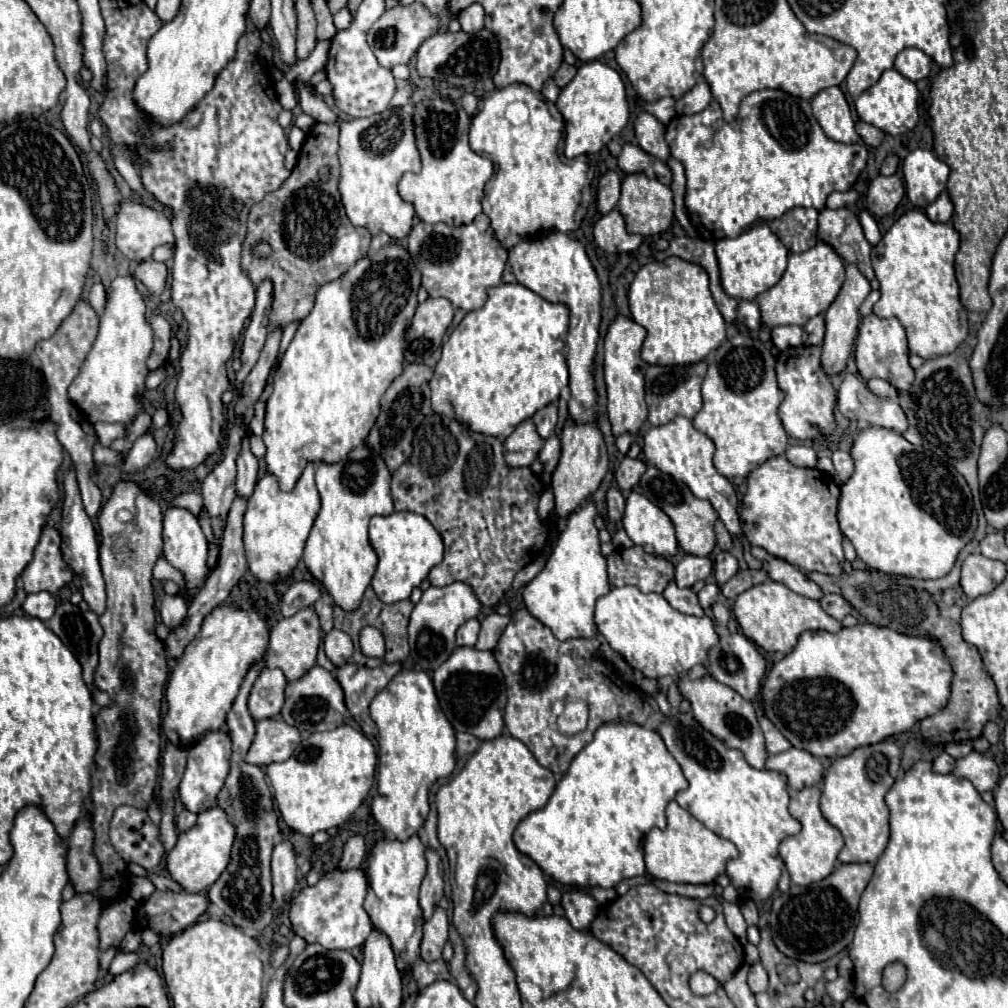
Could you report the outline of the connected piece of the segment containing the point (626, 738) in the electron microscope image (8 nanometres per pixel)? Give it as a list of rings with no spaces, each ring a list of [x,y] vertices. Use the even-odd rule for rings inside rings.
[[[619,722],[619,724],[603,724],[597,728],[597,732],[594,734],[593,742],[589,742],[571,762],[567,774],[561,778],[561,782],[557,784],[553,796],[549,798],[547,806],[537,810],[537,812],[531,812],[527,818],[523,818],[513,834],[513,842],[517,846],[519,852],[523,852],[525,856],[529,856],[547,876],[551,876],[555,882],[559,884],[565,884],[565,886],[573,886],[573,888],[581,888],[581,890],[591,890],[591,888],[615,888],[619,882],[627,880],[627,878],[635,878],[635,876],[643,876],[647,870],[645,870],[645,852],[643,852],[643,838],[645,834],[651,830],[651,828],[661,828],[665,830],[667,828],[667,818],[665,818],[665,808],[667,804],[675,798],[675,794],[679,790],[685,790],[689,786],[689,782],[685,780],[683,772],[681,772],[681,766],[675,762],[675,758],[667,752],[661,736],[655,732],[655,730],[647,730],[643,726],[637,726],[637,724],[625,724],[625,722]]]

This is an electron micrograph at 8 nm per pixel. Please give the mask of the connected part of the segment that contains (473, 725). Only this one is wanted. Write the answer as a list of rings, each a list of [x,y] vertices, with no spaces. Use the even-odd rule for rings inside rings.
[[[457,648],[449,660],[433,672],[435,692],[447,720],[457,732],[469,732],[477,740],[495,740],[503,732],[503,710],[507,704],[505,678],[491,652]]]

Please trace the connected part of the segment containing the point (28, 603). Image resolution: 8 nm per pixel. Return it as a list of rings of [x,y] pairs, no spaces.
[[[49,592],[27,594],[27,600],[23,602],[25,614],[29,614],[31,618],[37,618],[37,620],[43,620],[43,622],[47,622],[53,616],[55,606],[57,606],[57,602]]]

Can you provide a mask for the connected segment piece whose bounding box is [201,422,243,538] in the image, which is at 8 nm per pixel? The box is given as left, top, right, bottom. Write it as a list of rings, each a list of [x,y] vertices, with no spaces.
[[[239,422],[233,424],[229,434],[229,446],[225,450],[225,458],[207,474],[207,478],[201,484],[201,496],[203,504],[211,516],[213,534],[217,538],[223,536],[227,514],[231,508],[231,502],[235,498],[235,458],[239,452],[239,440],[243,436],[243,426]]]

